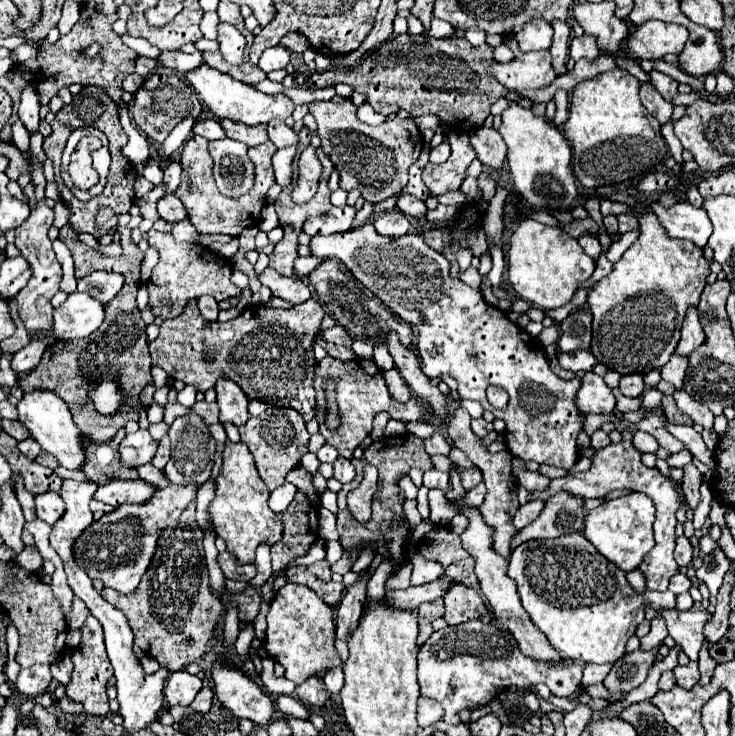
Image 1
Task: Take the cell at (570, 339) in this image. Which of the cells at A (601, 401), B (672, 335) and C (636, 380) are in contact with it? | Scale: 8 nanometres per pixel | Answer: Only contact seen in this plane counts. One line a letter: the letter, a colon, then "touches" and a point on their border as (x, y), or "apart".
A: apart
B: touches (591, 326)
C: apart

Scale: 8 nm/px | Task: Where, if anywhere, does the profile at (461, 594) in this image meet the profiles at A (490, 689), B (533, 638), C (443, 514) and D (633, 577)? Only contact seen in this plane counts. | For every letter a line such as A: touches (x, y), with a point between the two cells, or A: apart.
A: touches (472, 619)
B: touches (488, 605)
C: apart
D: apart

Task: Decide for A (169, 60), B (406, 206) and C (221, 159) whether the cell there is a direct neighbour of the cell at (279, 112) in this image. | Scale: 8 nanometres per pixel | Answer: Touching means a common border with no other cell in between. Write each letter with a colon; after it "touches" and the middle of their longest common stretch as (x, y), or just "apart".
A: touches (191, 69)
B: apart
C: apart

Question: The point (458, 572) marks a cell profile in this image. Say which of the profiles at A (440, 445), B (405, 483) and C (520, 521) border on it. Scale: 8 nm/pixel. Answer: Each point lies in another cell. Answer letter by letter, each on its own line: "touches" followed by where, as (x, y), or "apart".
A: apart
B: apart
C: apart

